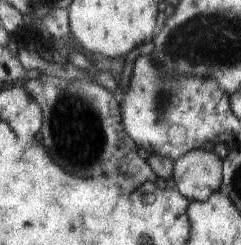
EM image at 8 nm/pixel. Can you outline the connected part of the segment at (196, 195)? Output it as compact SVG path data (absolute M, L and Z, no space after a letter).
M192 149L174 161L176 190L189 201L208 200L222 184L222 159L203 149Z

